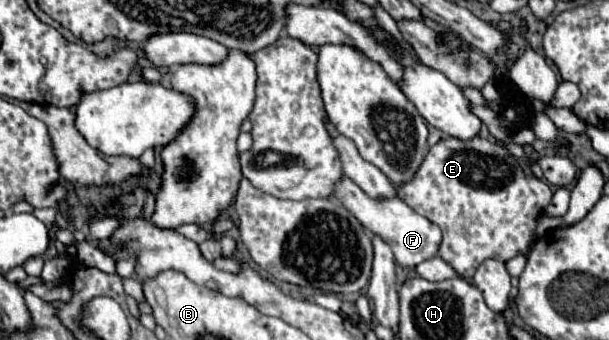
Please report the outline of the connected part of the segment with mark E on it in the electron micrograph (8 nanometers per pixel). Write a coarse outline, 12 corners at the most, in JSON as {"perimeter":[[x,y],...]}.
{"perimeter":[[441,139],[397,189],[471,281],[533,241],[551,189],[487,139]]}

